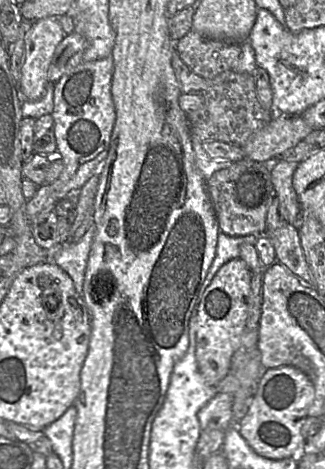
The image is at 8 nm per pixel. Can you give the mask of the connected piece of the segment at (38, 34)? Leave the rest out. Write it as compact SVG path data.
M56 17L31 22L25 33L24 62L19 92L24 100L37 101L50 83L48 68L58 45L66 34Z

